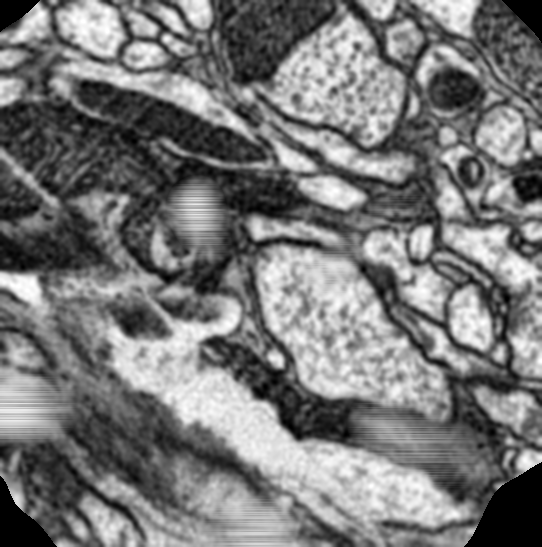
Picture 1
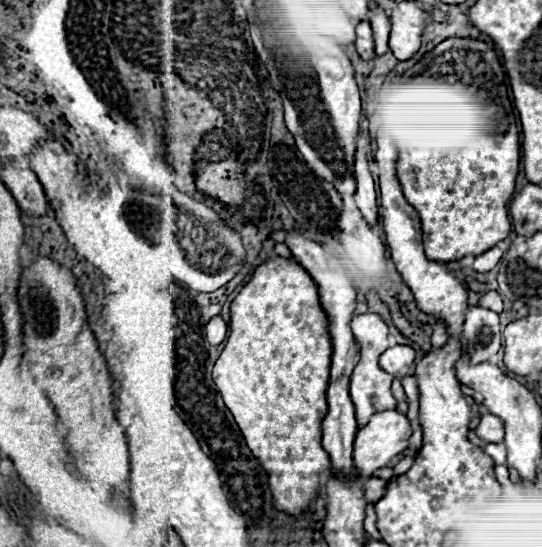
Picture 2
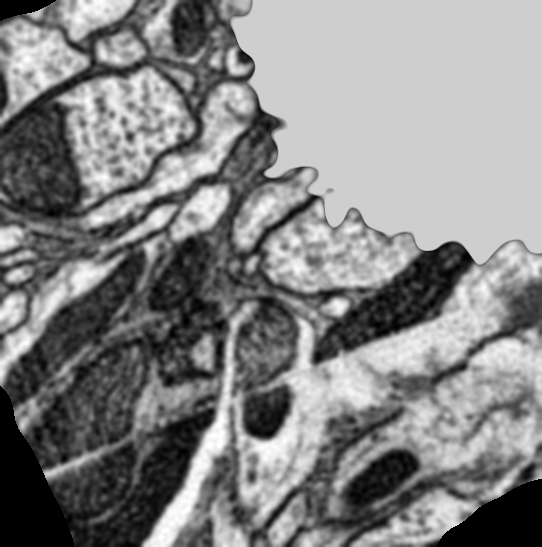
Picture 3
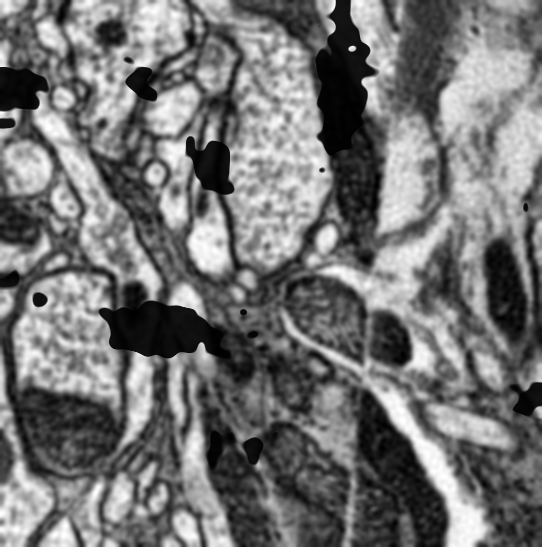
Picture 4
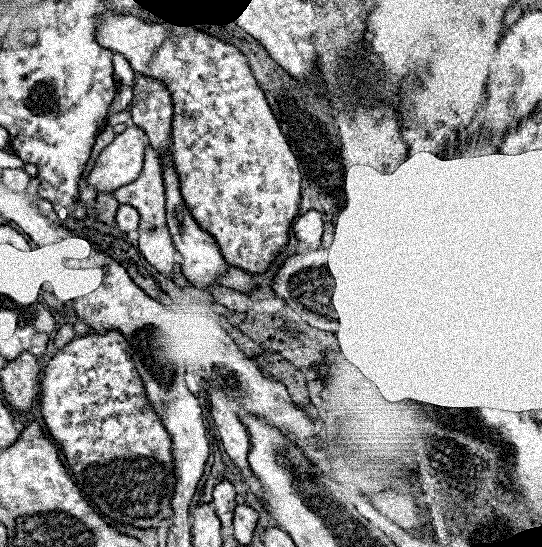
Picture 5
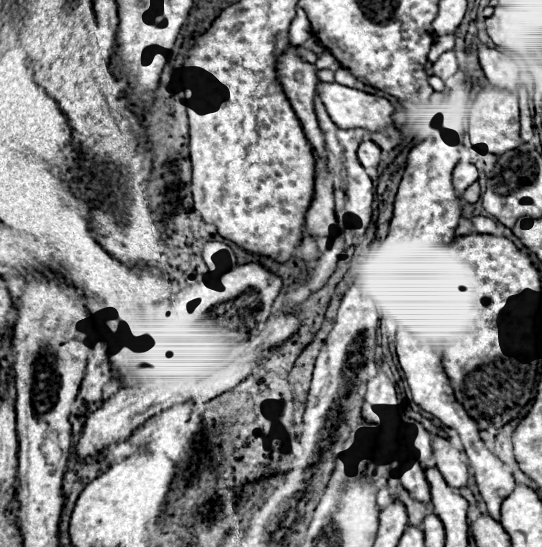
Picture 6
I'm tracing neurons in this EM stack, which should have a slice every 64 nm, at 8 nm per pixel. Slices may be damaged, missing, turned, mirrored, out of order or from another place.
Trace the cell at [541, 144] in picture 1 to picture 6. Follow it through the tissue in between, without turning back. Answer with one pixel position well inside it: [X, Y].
[500, 69]

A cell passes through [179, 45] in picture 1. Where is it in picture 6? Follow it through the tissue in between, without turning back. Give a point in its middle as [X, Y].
[415, 480]

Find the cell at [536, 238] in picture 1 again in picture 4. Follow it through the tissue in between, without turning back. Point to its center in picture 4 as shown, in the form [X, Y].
[63, 98]

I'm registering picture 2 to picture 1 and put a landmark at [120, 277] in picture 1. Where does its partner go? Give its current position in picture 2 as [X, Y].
[162, 169]

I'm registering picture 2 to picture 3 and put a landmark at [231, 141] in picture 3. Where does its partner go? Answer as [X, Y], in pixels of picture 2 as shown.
[409, 285]

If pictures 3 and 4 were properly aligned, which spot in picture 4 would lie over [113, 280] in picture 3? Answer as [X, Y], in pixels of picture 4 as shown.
[204, 417]

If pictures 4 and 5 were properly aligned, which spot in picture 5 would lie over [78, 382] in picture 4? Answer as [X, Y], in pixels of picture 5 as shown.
[126, 441]

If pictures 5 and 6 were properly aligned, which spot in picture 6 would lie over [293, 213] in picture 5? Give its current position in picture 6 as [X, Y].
[222, 232]

